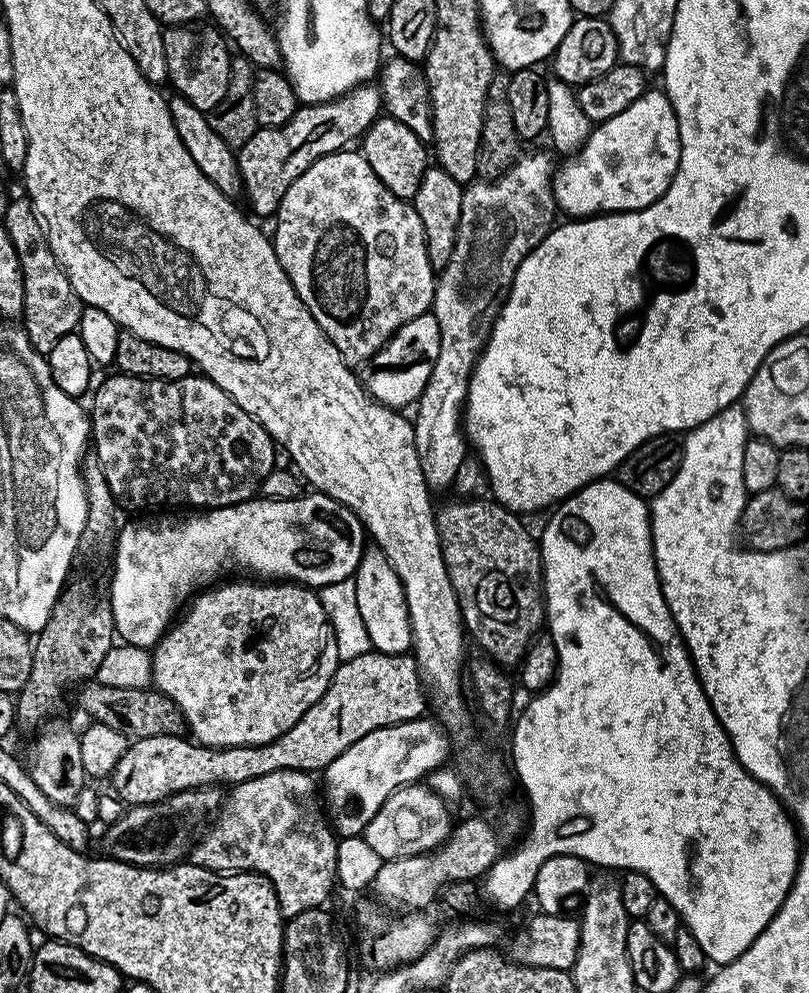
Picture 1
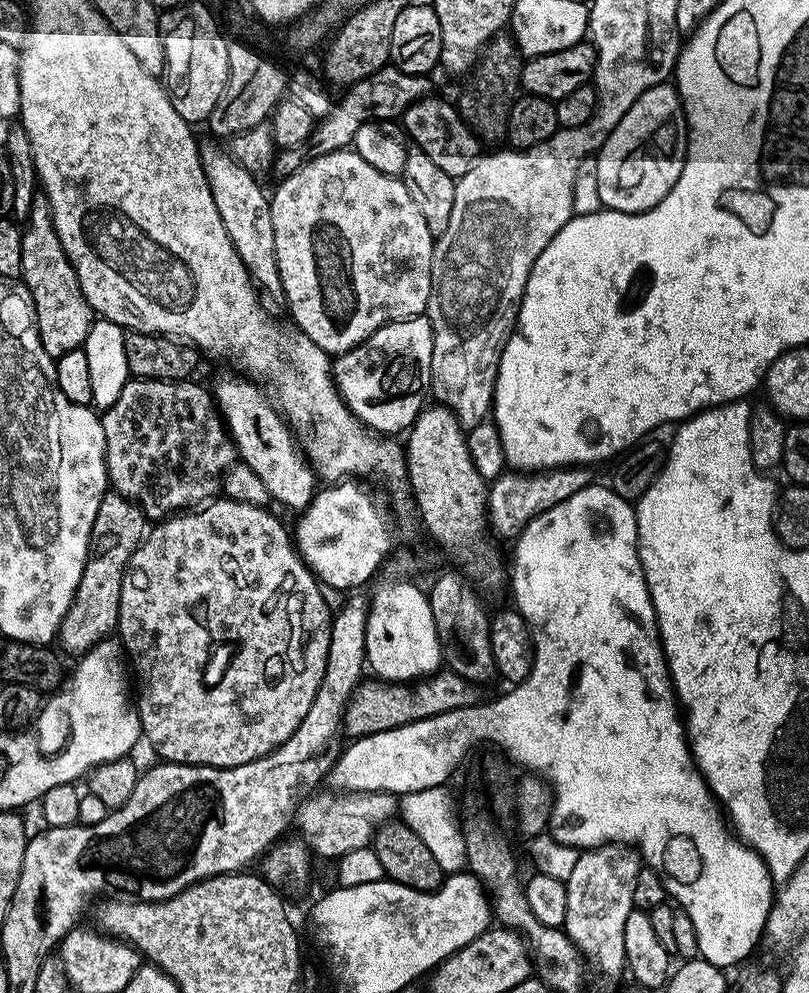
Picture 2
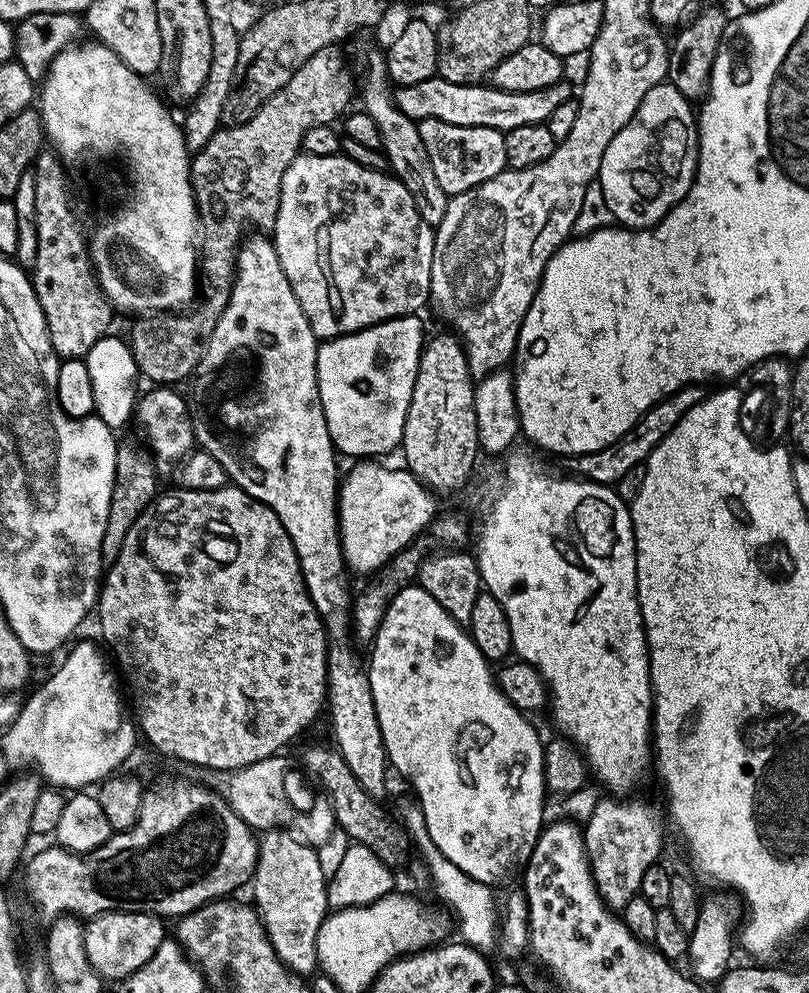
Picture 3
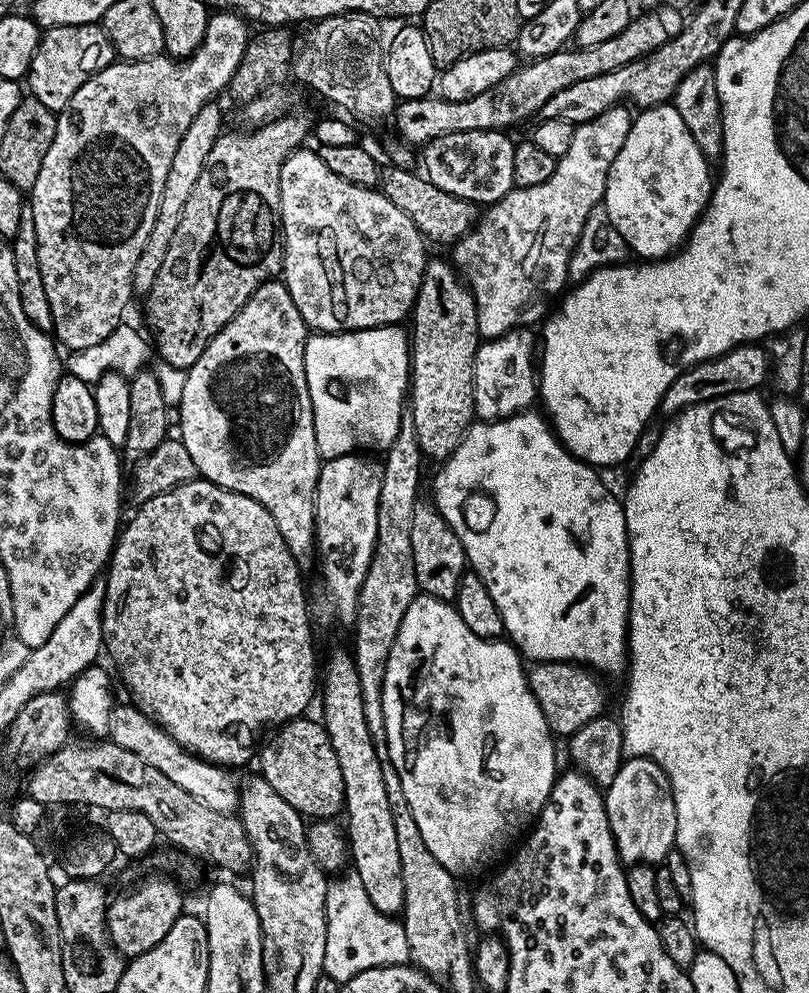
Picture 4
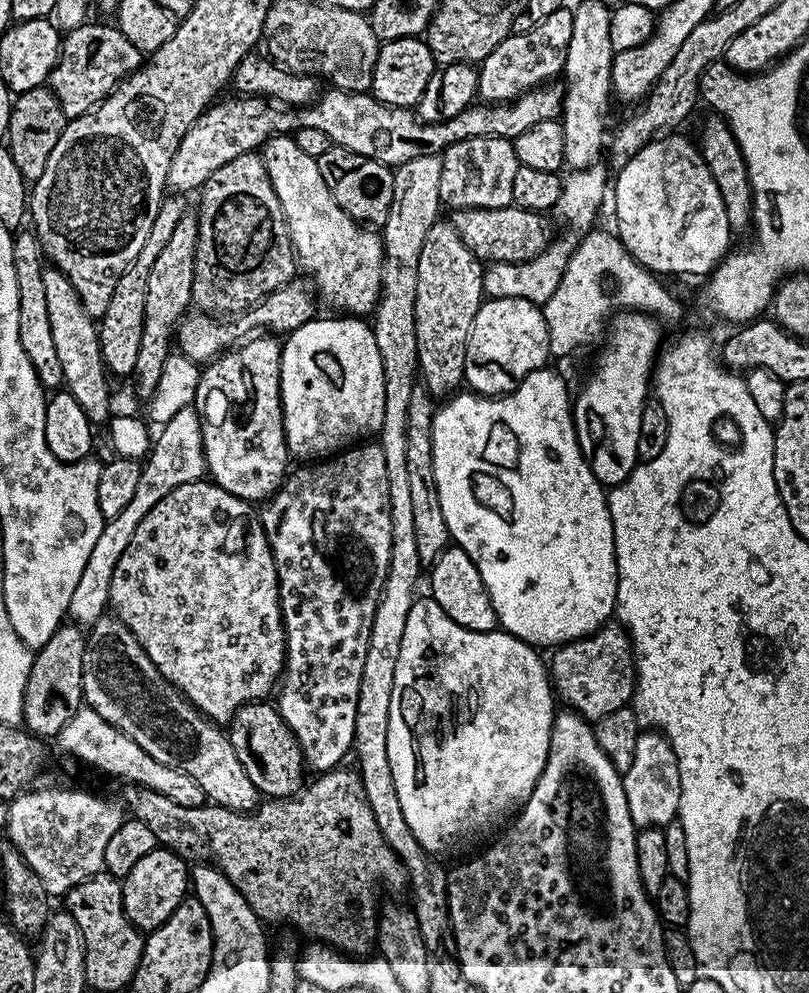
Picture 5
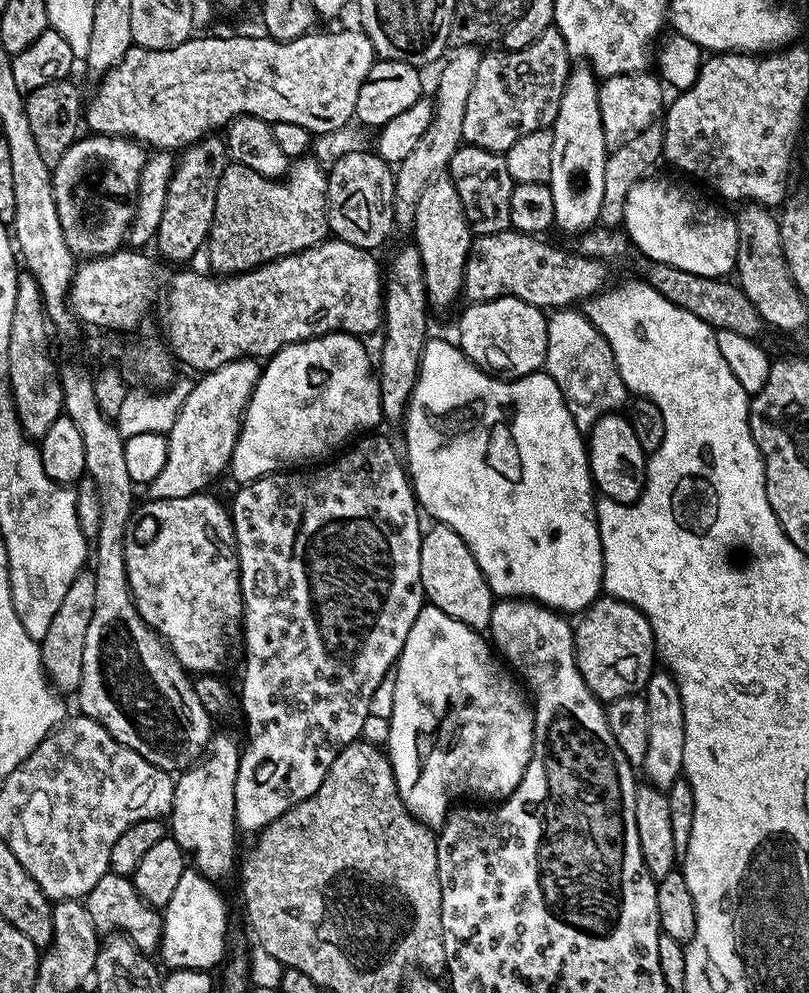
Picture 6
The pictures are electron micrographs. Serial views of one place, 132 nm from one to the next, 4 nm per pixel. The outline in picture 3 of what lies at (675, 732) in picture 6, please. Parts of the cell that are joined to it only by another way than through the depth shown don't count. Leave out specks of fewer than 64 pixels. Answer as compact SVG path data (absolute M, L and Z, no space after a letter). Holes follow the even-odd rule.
M608 798L612 800L600 800L592 808L592 813L588 816L588 825L583 825L582 831L584 833L584 849L587 852L588 865L591 868L593 882L596 884L596 890L601 899L609 909L622 910L626 906L626 902L630 902L636 895L638 895L640 887L642 886L642 877L646 875L646 870L650 870L652 864L657 863L661 859L660 851L664 848L664 824L660 821L660 816L647 804L644 800L628 800L632 798Z

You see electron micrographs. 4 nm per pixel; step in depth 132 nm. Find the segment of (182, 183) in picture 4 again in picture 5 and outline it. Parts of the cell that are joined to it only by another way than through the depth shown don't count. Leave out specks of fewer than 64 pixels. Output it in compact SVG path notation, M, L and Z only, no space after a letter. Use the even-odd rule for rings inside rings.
M172 194L160 205L158 214L154 218L154 226L150 226L150 235L142 245L142 250L138 250L138 258L134 258L134 262L124 271L122 278L118 278L118 286L114 286L114 298L110 298L110 306L106 306L106 314L99 317L98 331L104 367L113 377L114 375L131 377L135 373L138 346L142 346L146 285L150 279L150 266L154 266L158 253L166 247L166 242L174 235L179 220L184 217L186 211L184 200L183 195Z

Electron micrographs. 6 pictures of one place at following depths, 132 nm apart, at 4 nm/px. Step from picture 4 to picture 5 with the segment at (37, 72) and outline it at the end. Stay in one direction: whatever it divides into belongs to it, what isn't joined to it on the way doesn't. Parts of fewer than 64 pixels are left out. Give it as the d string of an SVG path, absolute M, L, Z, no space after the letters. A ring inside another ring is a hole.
M85 22L67 29L60 42L60 57L48 76L47 87L58 98L62 114L68 120L84 116L101 104L124 77L135 72L142 63L142 53L122 34L108 24Z

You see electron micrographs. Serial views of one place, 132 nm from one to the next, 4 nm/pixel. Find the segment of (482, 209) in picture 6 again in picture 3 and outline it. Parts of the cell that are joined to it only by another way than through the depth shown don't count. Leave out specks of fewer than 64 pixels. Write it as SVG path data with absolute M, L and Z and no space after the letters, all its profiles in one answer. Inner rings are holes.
M441 119L419 120L417 128L437 181L442 190L451 197L489 181L507 167L503 132L491 130L490 127L454 126L453 123L442 122Z

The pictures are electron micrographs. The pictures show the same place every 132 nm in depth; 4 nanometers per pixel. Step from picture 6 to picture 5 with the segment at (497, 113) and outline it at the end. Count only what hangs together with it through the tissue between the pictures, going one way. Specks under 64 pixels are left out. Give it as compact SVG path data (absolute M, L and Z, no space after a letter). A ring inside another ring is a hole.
M568 6L554 10L554 14L530 26L530 30L513 32L501 44L494 46L491 54L478 64L479 99L490 104L503 104L517 100L545 82L555 81L563 73L566 50L570 50L570 34L574 34L572 14L573 9Z

